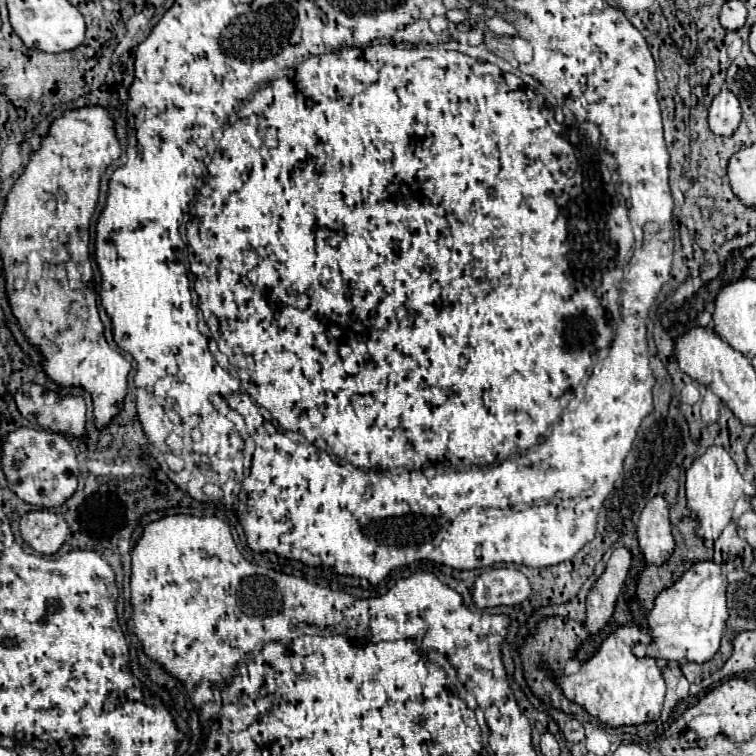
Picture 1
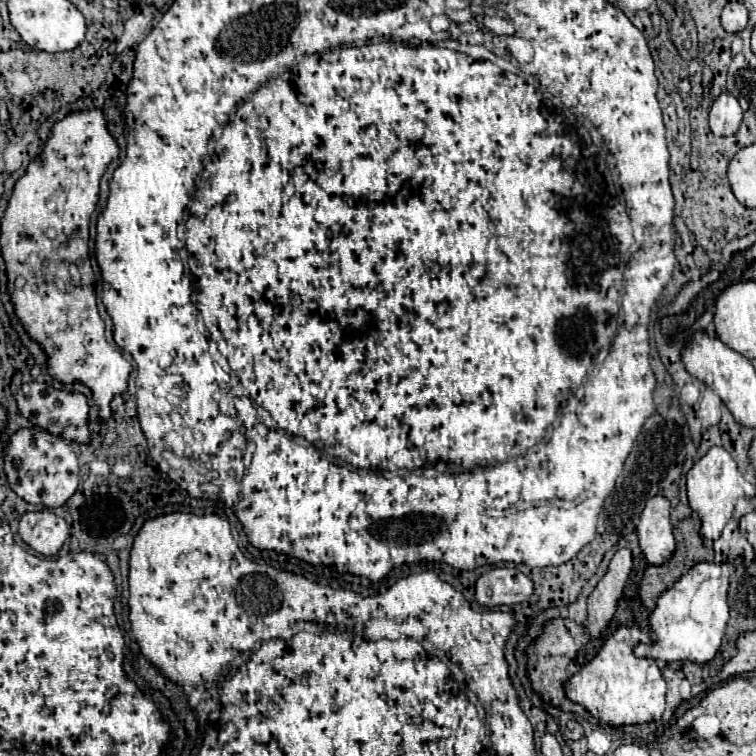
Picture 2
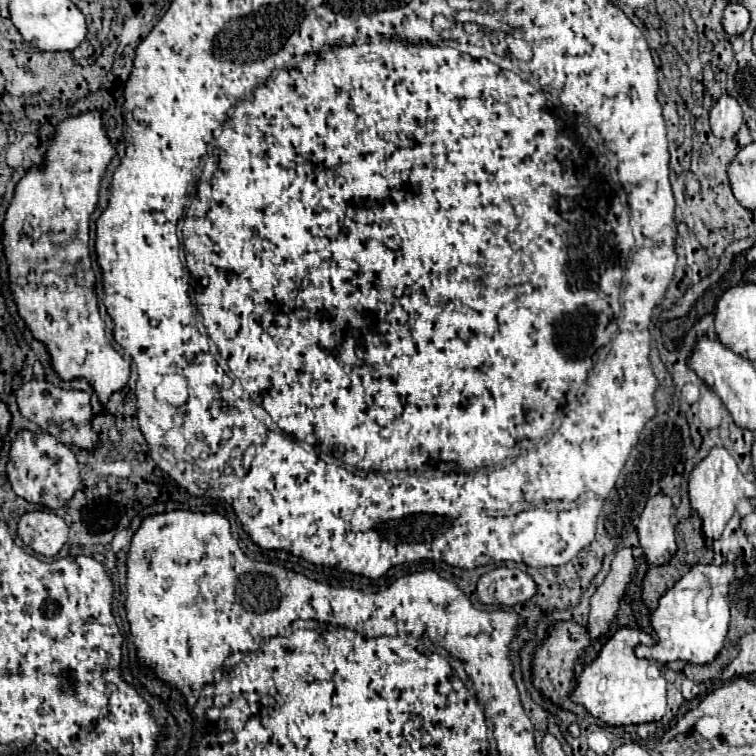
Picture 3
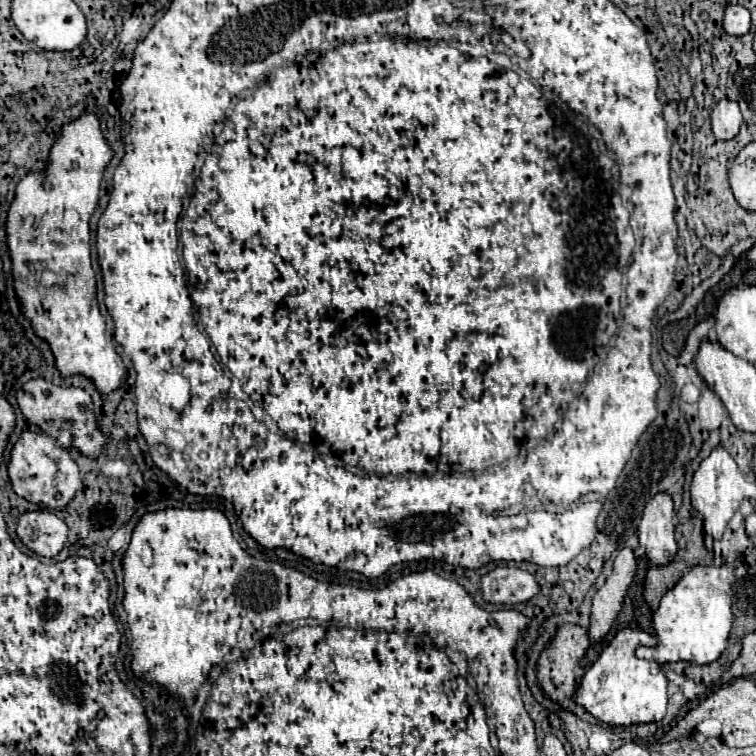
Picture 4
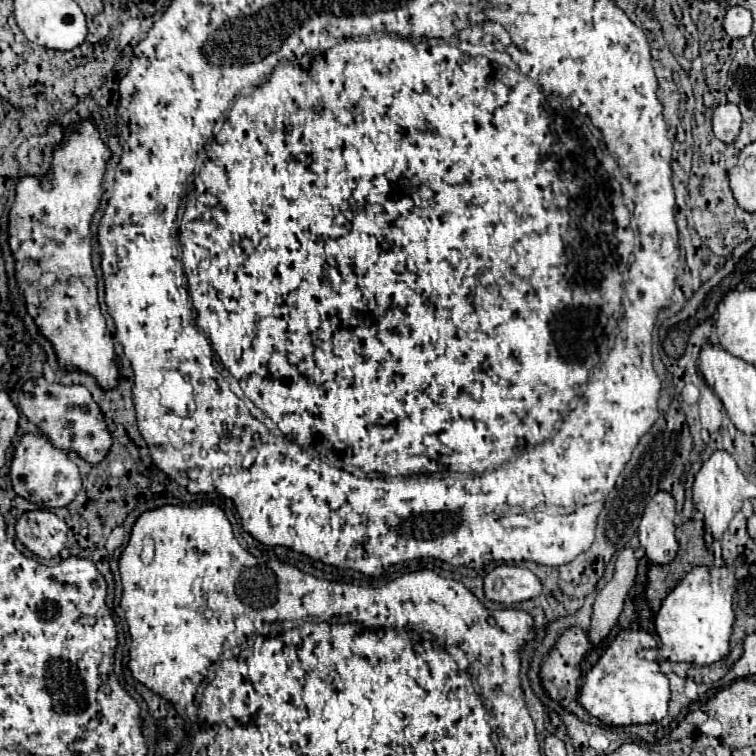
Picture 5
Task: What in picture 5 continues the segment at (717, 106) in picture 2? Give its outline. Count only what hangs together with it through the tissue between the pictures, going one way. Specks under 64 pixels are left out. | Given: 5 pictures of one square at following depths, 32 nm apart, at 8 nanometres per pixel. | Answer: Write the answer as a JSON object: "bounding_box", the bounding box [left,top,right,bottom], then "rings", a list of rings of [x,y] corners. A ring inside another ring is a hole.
{"bounding_box":[712,102,742,144],"rings":[[[724,102],[714,110],[714,116],[712,116],[714,136],[724,144],[732,144],[736,140],[736,136],[740,134],[740,124],[742,124],[742,116],[736,104]]]}

